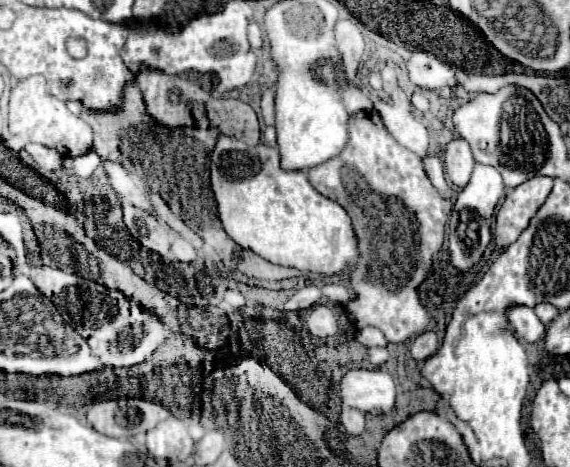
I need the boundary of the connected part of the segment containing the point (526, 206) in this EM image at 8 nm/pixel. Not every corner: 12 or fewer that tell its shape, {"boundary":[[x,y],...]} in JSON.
{"boundary":[[534,176],[508,192],[496,214],[498,248],[516,242],[552,190]]}

